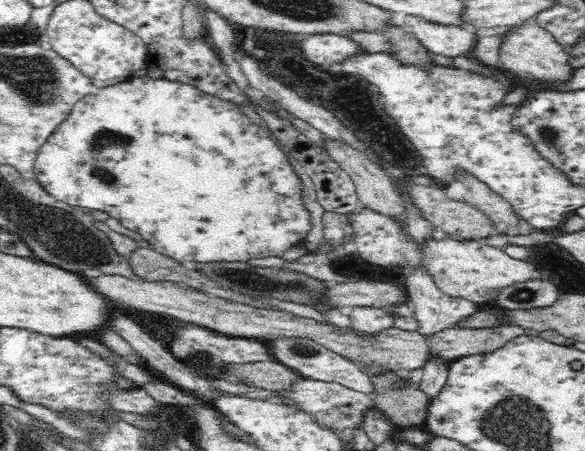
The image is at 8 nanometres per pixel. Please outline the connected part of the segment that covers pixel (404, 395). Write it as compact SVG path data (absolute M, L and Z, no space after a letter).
M392 371L371 379L376 387L373 406L384 411L396 428L413 428L425 422L430 398L419 384L410 382L409 372Z

